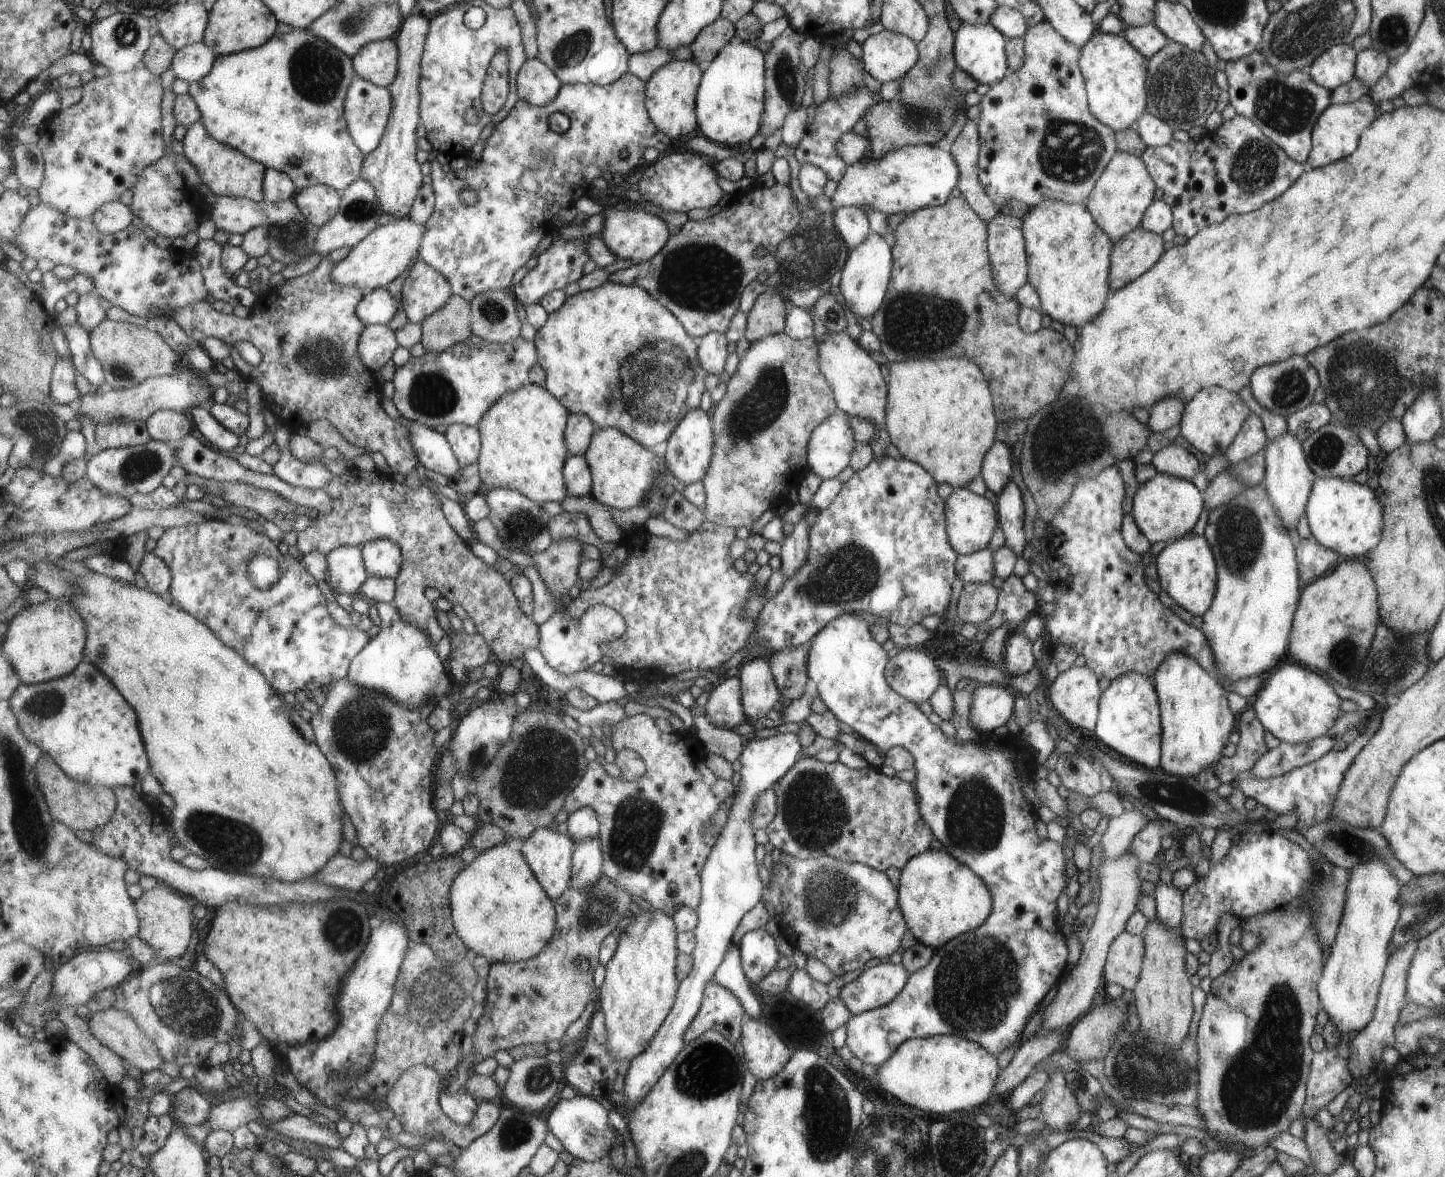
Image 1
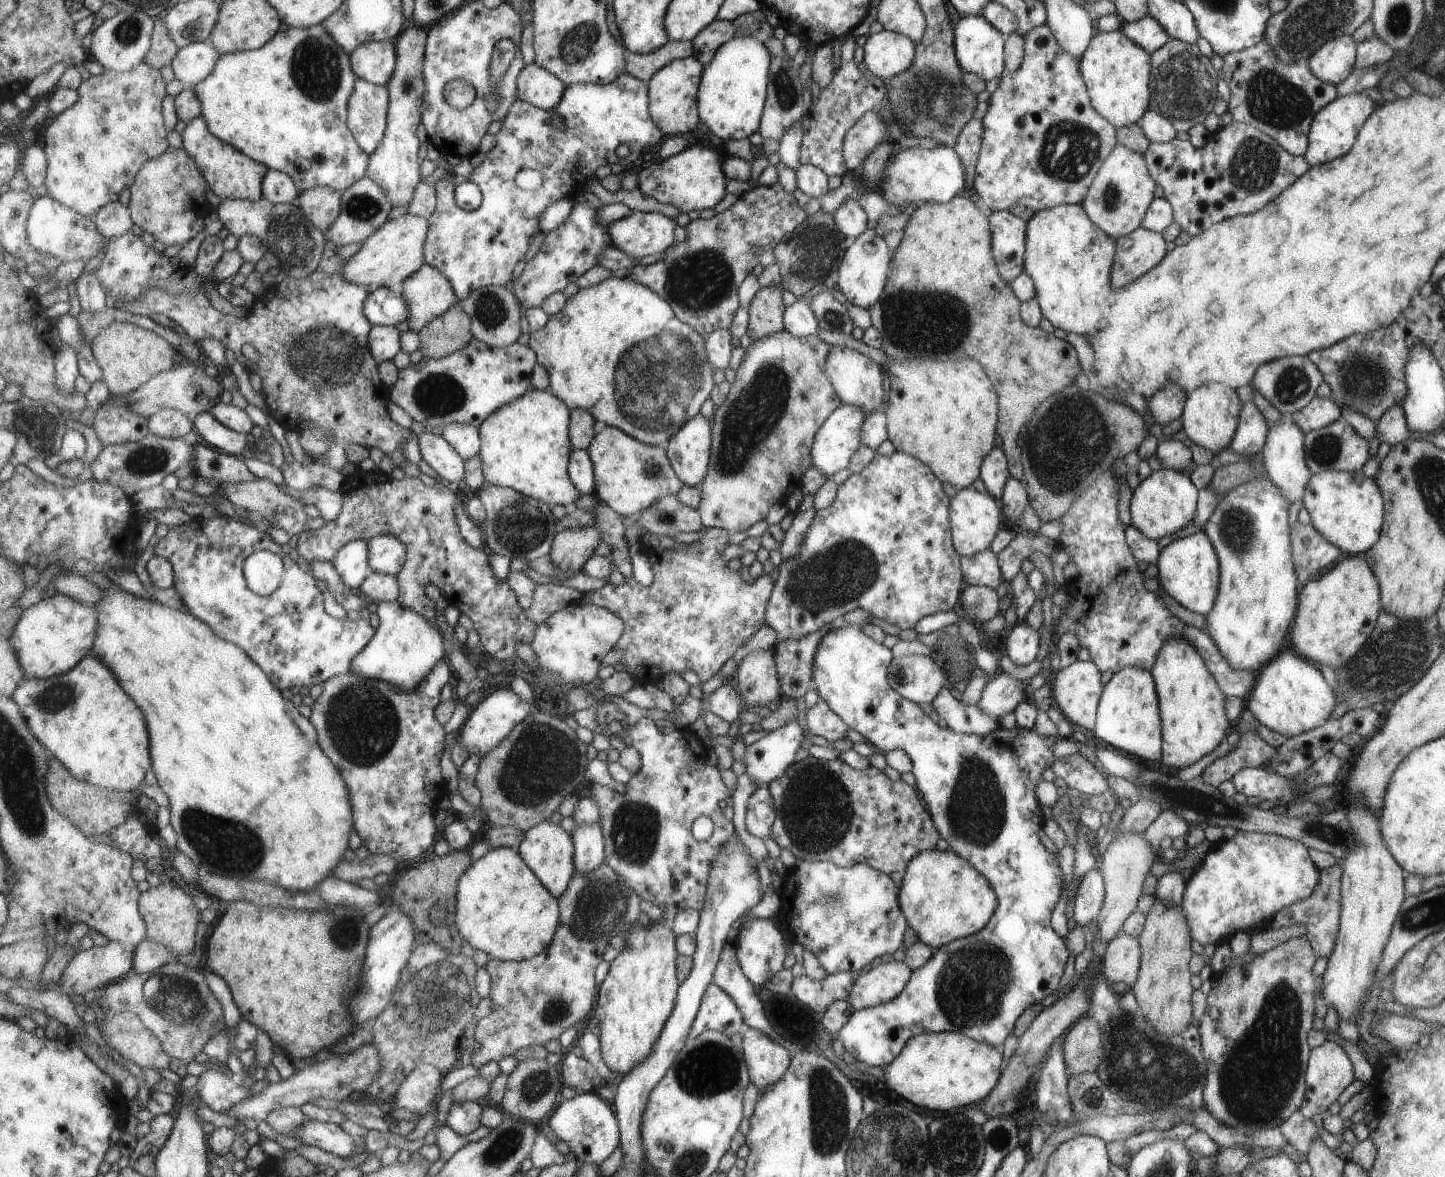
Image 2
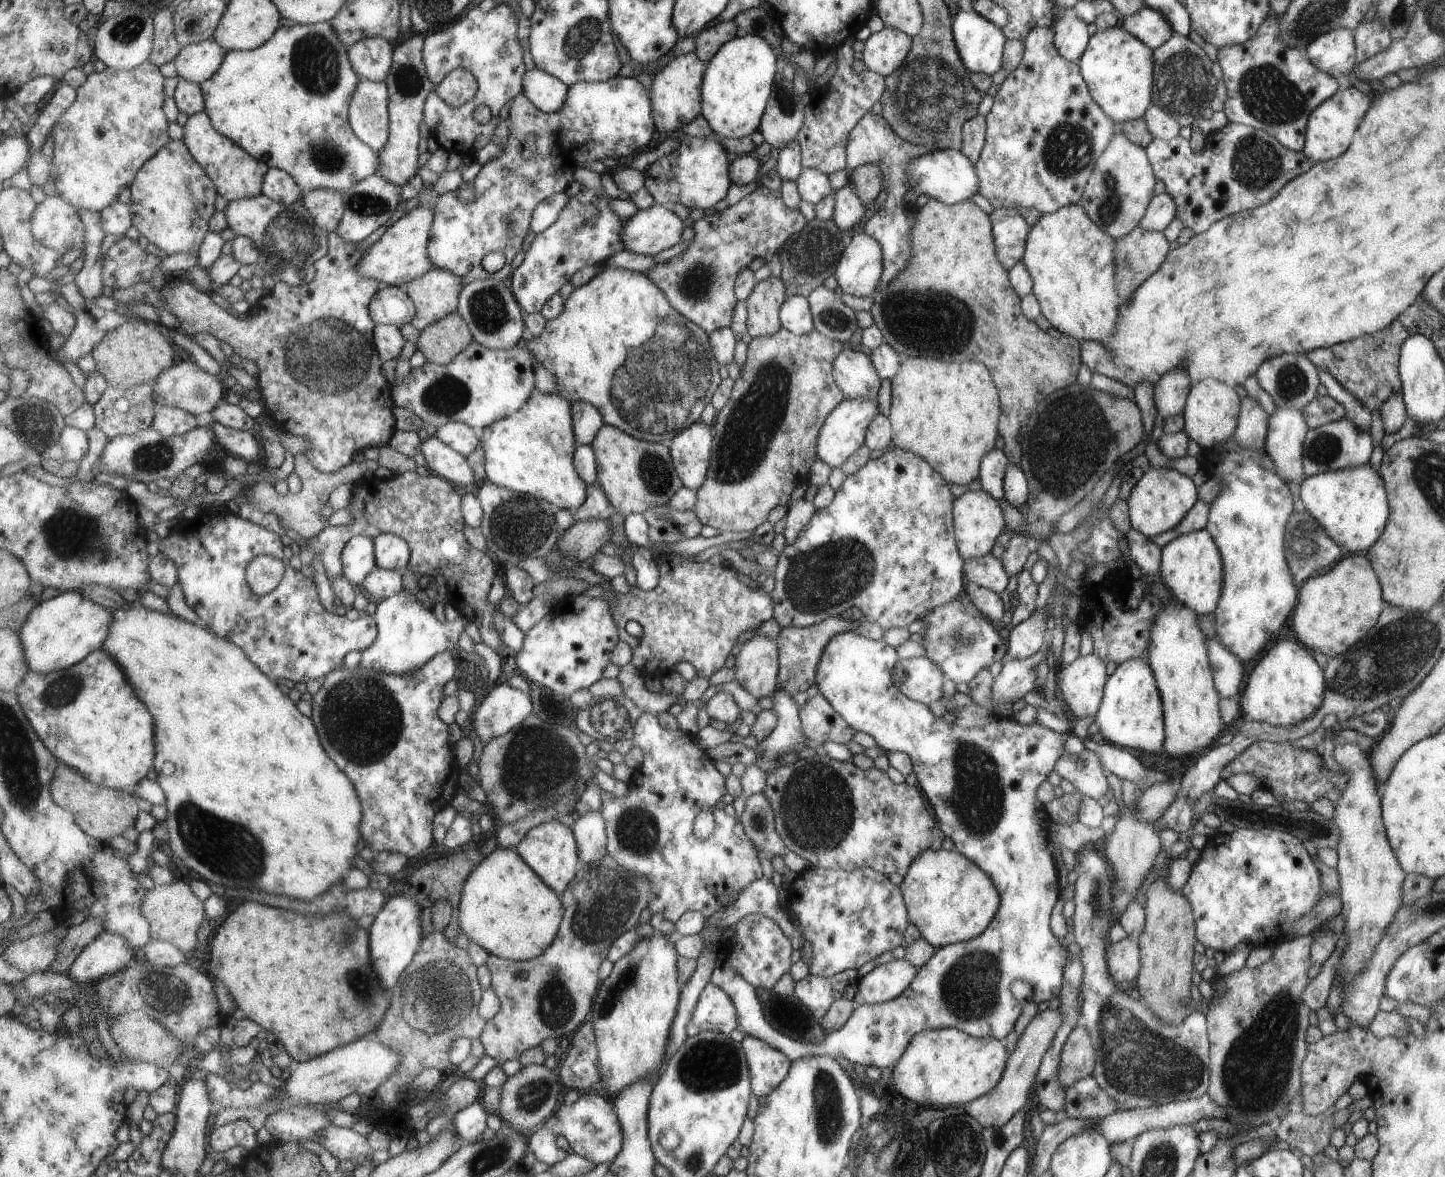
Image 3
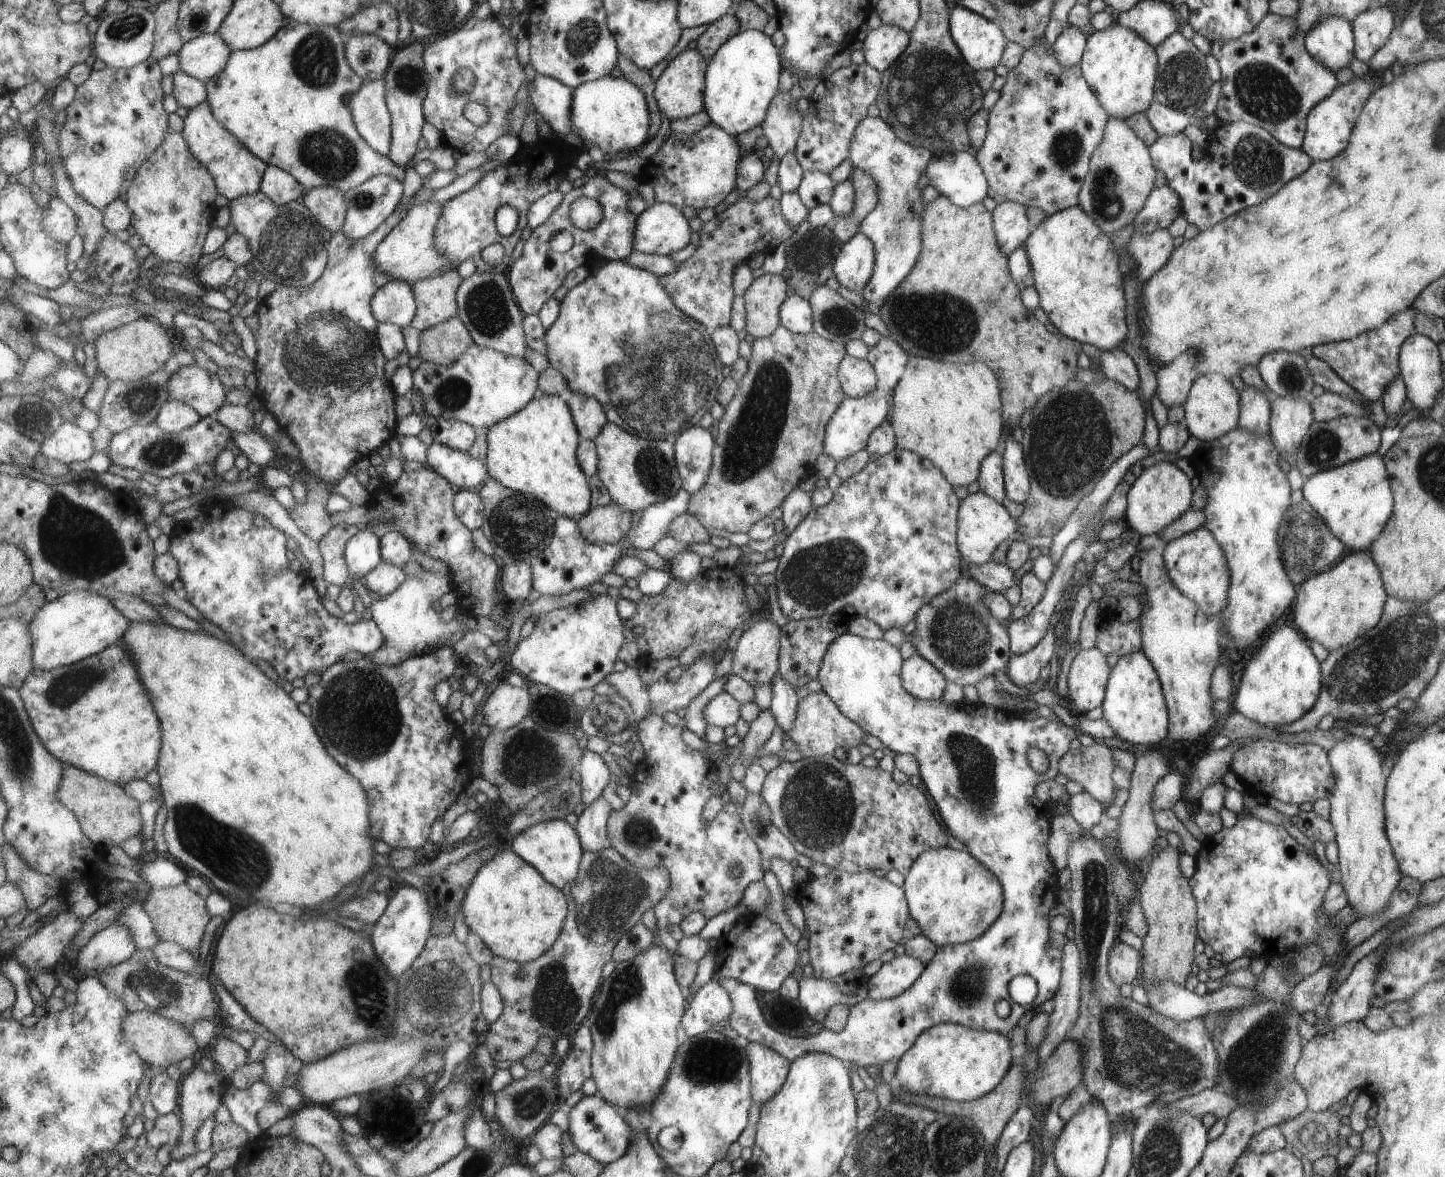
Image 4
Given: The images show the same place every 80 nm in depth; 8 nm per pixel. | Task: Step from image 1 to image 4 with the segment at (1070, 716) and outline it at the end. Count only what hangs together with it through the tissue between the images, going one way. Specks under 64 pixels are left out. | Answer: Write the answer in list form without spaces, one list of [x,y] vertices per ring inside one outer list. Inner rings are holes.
[[[1095,647],[1077,650],[1066,676],[1067,700],[1077,717],[1102,705],[1109,674],[1102,651]]]

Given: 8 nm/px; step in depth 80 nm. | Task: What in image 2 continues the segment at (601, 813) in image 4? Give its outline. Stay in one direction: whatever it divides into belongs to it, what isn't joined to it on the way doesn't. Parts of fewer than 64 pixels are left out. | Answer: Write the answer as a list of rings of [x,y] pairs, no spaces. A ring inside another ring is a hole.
[[[601,820],[593,825],[579,825],[574,835],[576,876],[589,875],[605,866],[606,838]]]

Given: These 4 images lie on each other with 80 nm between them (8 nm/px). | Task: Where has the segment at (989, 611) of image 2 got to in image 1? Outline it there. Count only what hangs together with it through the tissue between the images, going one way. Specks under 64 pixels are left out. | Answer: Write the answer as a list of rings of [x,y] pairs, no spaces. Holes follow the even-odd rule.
[[[964,583],[956,605],[956,617],[964,623],[978,625],[987,620],[996,607],[998,590],[986,583]]]

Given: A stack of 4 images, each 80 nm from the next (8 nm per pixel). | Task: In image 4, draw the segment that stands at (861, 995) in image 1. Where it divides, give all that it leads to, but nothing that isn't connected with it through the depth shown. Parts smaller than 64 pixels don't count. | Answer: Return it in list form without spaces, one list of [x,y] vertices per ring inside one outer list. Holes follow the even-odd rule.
[[[909,955],[894,956],[868,978],[865,999],[892,999],[906,991],[922,973],[924,964]]]

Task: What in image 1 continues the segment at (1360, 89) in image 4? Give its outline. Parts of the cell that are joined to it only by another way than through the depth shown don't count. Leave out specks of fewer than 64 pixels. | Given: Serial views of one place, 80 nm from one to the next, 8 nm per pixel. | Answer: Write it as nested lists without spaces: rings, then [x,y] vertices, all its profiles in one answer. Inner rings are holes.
[[[1367,96],[1348,103],[1327,105],[1313,125],[1310,134],[1312,149],[1304,164],[1307,168],[1317,168],[1317,166],[1329,164],[1331,160],[1339,160],[1341,156],[1351,154],[1355,150],[1361,131],[1369,126],[1369,122],[1374,120],[1377,113],[1377,106]]]

